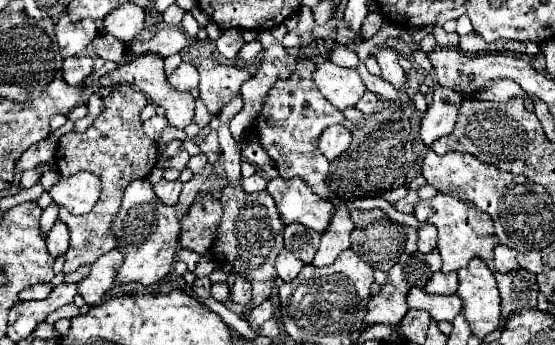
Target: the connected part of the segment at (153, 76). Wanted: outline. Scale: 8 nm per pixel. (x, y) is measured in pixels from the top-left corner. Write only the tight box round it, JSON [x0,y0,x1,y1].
[99,53,195,129]

